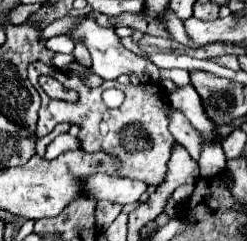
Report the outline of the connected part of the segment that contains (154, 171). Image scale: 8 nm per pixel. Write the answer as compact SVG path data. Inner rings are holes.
M34 61L28 65L28 79L32 85L38 83L38 75L54 75L64 87L74 87L82 95L82 103L74 107L74 103L58 103L50 99L46 93L40 93L42 105L38 111L38 123L36 123L36 137L46 137L58 123L70 123L78 125L82 131L78 133L78 145L82 151L106 151L120 159L122 163L122 177L140 179L152 187L160 187L166 181L168 171L168 159L174 151L176 139L172 137L168 129L168 117L170 117L170 105L168 97L162 91L160 83L126 83L120 85L118 81L104 81L100 87L88 87L82 83L82 79L74 73L64 73L56 67L44 65L42 61ZM104 89L122 89L126 93L124 105L118 109L110 109L102 101Z

